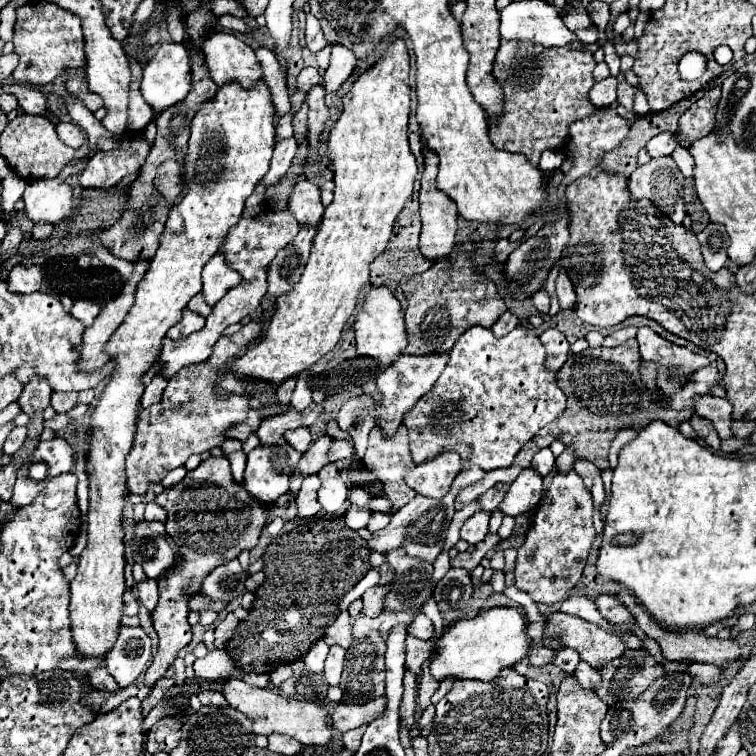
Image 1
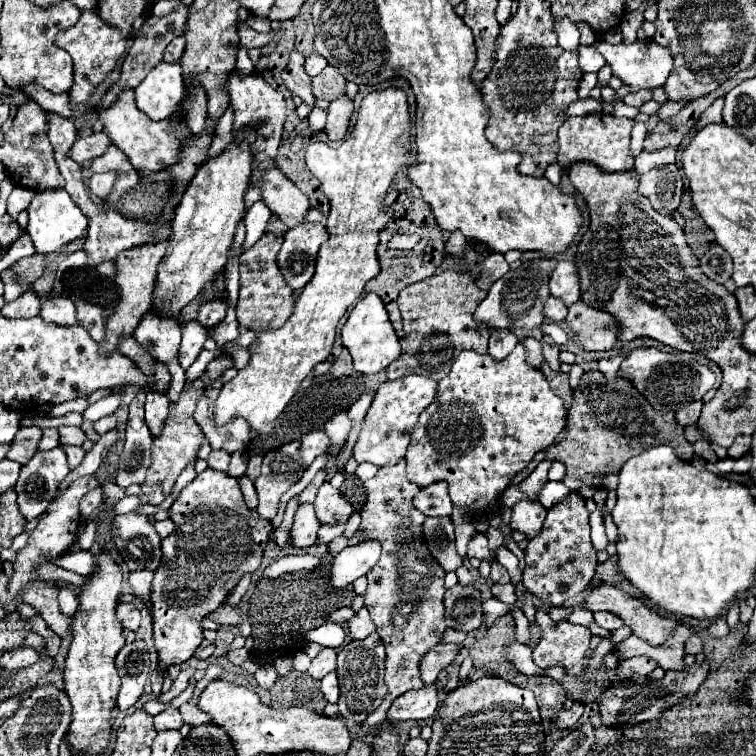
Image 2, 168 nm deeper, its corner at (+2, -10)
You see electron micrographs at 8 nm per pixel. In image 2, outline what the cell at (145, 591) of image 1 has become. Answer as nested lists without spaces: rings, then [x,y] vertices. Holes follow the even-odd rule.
[[[145,570],[143,572],[129,572],[129,584],[139,594],[141,600],[147,600],[149,598],[151,580],[153,580],[153,572],[145,572]]]

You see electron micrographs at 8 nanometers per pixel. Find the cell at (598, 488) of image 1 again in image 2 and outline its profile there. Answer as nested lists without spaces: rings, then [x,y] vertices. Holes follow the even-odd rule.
[[[593,512],[591,514],[591,542],[593,542],[595,550],[605,550],[607,544],[609,544],[601,512]]]

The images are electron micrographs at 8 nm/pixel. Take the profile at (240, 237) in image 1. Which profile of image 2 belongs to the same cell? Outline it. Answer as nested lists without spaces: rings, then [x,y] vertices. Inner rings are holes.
[[[263,234],[255,246],[241,254],[241,290],[237,302],[237,320],[243,328],[263,332],[263,330],[277,330],[281,328],[287,318],[293,314],[295,298],[293,290],[285,284],[281,276],[281,268],[277,264],[277,254],[281,250],[283,240],[275,234]]]

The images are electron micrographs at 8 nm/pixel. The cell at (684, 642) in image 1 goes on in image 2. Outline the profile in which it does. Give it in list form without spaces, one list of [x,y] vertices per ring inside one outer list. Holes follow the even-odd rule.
[[[601,584],[593,588],[587,598],[581,602],[581,606],[589,612],[607,610],[625,620],[625,626],[633,628],[633,634],[641,640],[647,640],[653,646],[659,646],[667,642],[669,634],[677,626],[675,620],[659,616],[655,610],[645,606],[641,600],[631,598],[627,592],[611,586]]]

